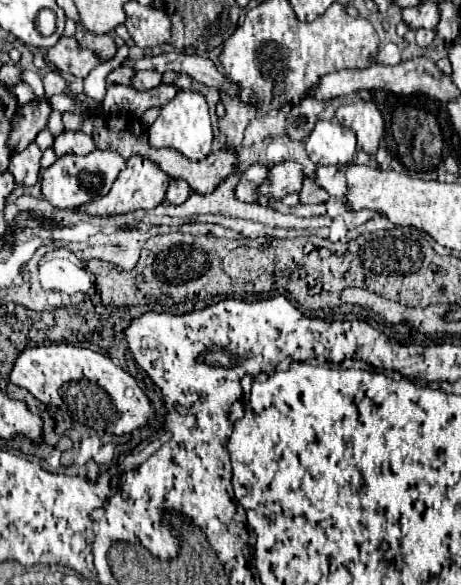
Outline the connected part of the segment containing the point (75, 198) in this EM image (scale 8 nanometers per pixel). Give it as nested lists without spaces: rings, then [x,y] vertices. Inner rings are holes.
[[[95,149],[89,155],[65,155],[59,157],[51,167],[43,171],[41,177],[41,191],[43,197],[57,209],[77,209],[97,197],[109,193],[113,181],[119,177],[121,169],[125,169],[125,159],[117,151],[109,149]]]

